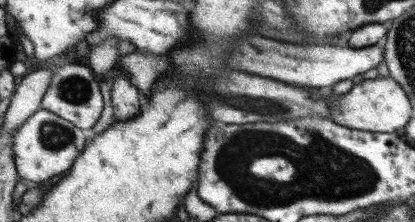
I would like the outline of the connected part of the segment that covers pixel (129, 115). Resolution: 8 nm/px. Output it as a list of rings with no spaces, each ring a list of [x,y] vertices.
[[[118,71],[112,86],[111,101],[114,119],[122,120],[122,122],[128,122],[142,112],[138,88],[130,83],[130,76],[126,72]]]

